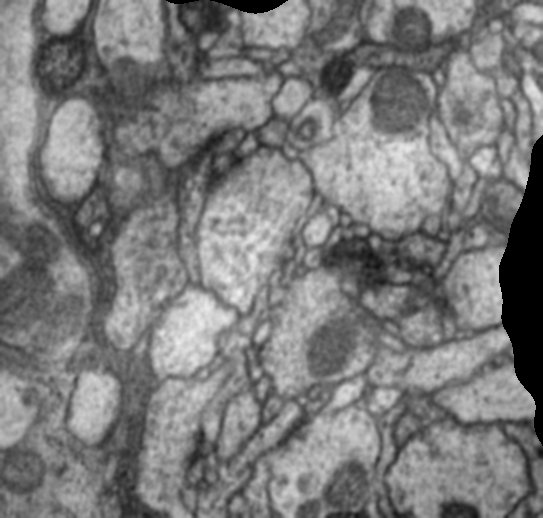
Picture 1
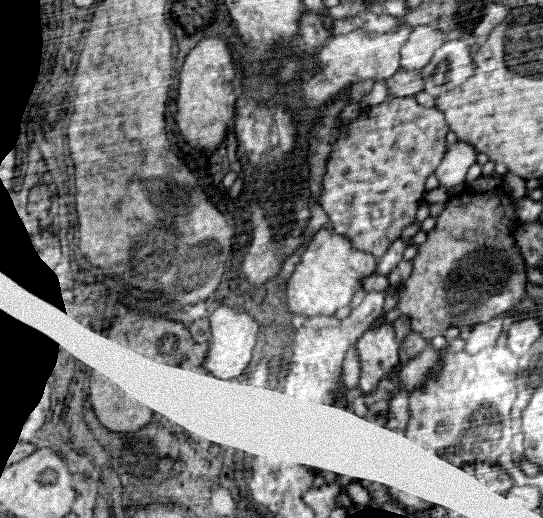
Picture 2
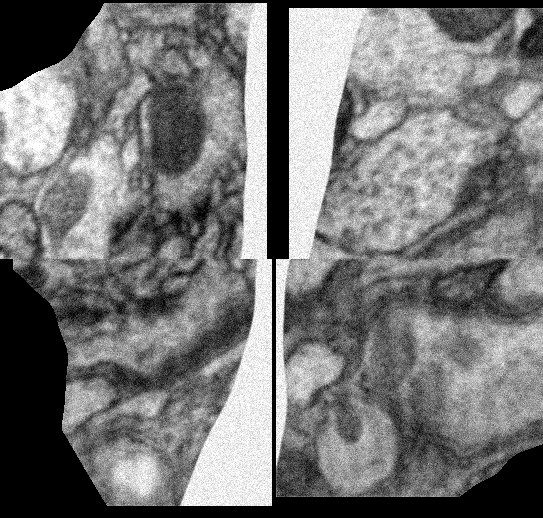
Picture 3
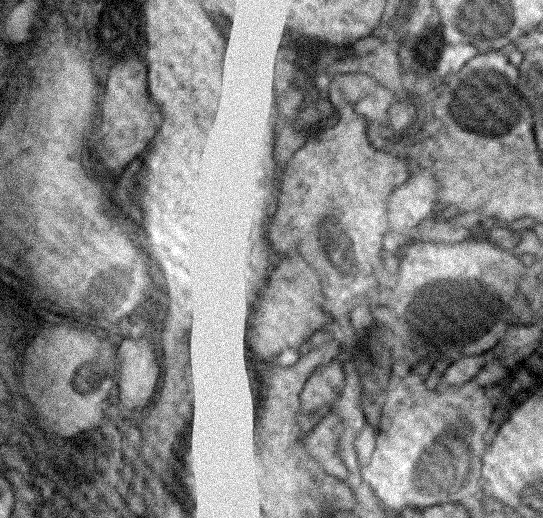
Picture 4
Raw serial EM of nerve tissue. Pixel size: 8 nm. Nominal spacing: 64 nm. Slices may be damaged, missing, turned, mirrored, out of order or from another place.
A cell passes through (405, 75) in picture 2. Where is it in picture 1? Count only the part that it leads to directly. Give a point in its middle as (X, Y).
(273, 134)

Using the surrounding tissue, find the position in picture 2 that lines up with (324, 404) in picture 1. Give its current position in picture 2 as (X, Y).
(459, 349)

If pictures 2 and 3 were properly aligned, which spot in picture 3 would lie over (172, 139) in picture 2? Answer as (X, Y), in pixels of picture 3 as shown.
(515, 324)

